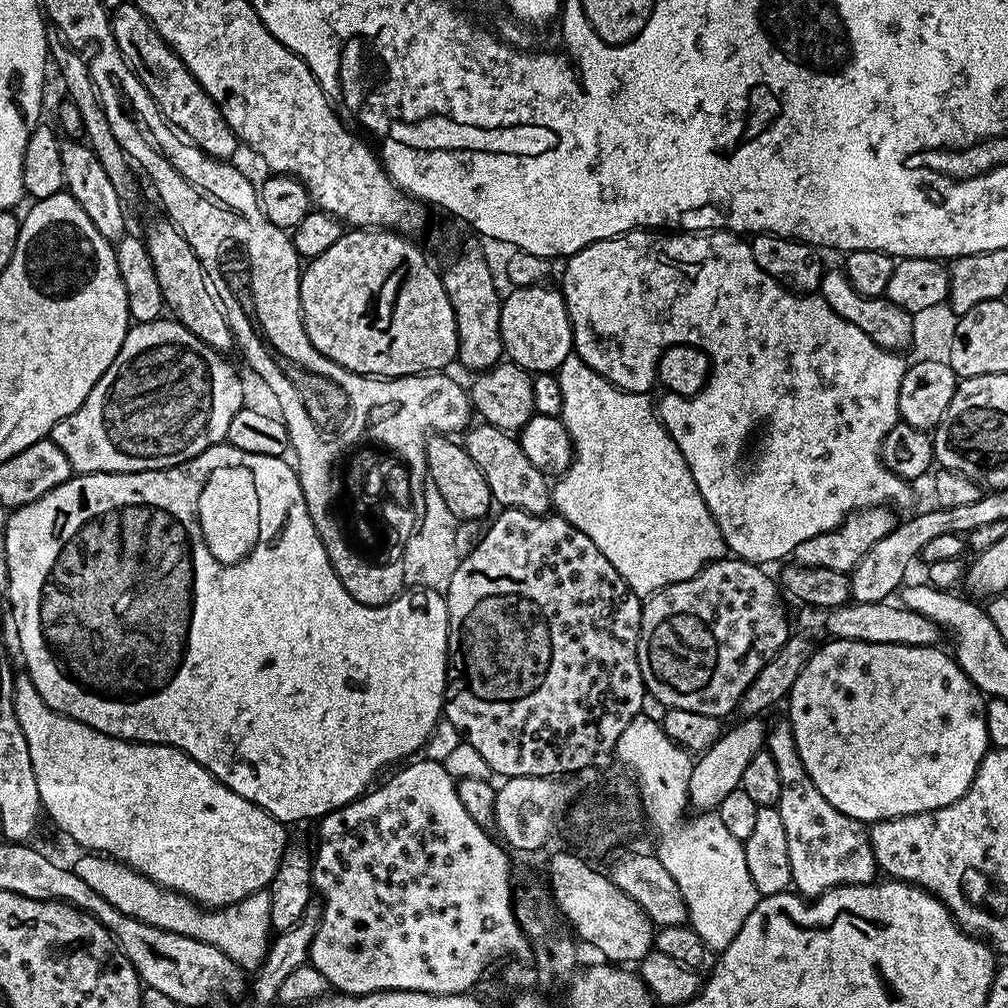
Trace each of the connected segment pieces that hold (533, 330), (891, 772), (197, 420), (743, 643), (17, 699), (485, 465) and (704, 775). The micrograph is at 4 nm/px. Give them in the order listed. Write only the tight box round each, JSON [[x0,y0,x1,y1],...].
[[500,283,573,374],[786,640,990,822],[50,318,245,473],[638,558,790,718],[14,675,286,909],[463,422,552,516],[688,718,766,813]]

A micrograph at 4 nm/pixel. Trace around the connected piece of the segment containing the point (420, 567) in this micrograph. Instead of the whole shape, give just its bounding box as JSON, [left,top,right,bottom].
[400,479,460,595]

